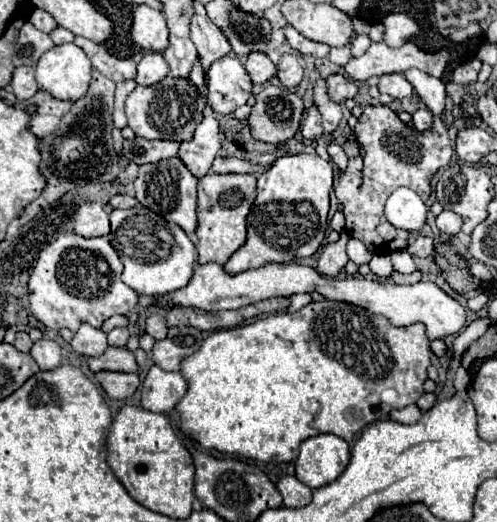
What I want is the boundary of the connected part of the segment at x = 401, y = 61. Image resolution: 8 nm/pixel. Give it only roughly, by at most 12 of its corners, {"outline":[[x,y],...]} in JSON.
{"outline":[[413,42],[371,44],[345,66],[357,82],[419,68],[441,78],[447,50],[431,54]]}

